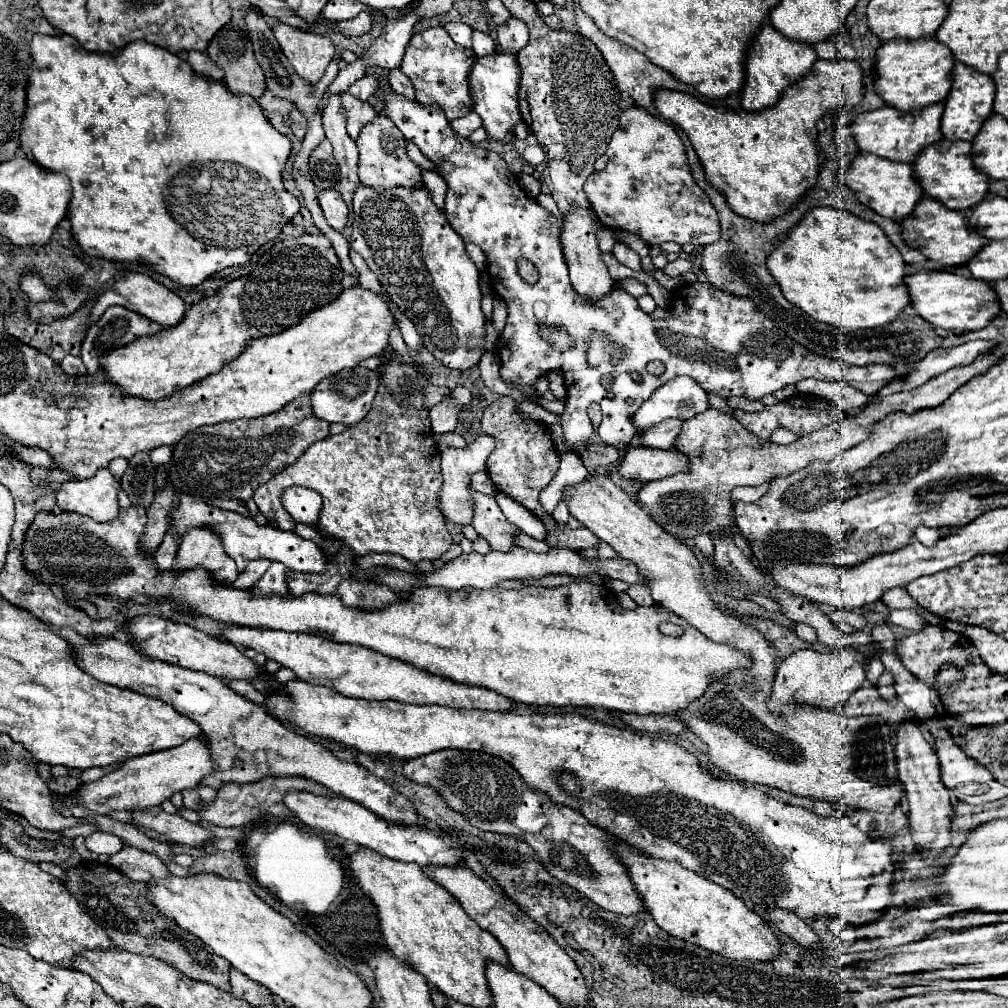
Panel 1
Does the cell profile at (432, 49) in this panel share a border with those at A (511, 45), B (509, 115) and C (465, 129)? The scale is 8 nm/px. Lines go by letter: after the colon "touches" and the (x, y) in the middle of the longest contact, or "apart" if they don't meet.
A: apart
B: touches (468, 83)
C: touches (462, 115)

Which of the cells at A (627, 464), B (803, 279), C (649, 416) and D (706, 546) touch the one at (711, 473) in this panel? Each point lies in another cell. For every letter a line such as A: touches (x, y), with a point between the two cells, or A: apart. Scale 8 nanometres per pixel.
A: touches (675, 473)
B: apart
C: touches (697, 413)
D: touches (700, 533)

